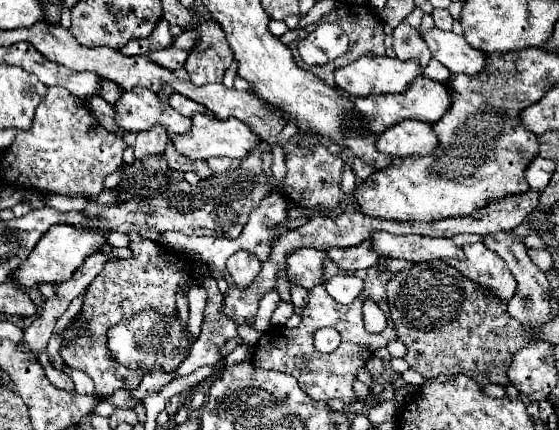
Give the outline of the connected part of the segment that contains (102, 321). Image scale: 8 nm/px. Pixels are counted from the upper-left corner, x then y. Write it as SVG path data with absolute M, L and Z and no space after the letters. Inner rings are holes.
M136 231L128 232L131 240L129 248L134 253L132 259L110 259L104 269L98 273L98 277L90 283L84 305L82 305L82 317L86 335L78 337L70 343L62 339L60 355L64 363L72 369L84 371L96 385L98 385L98 397L112 395L116 389L134 389L138 387L144 373L134 373L126 367L116 367L114 359L110 359L110 351L106 347L106 331L108 327L116 325L122 319L130 319L136 311L142 311L146 307L158 311L164 317L170 317L176 313L176 289L178 283L190 285L194 281L190 269L192 265L182 257L182 269L180 269L180 253L162 247L160 243L142 238Z

